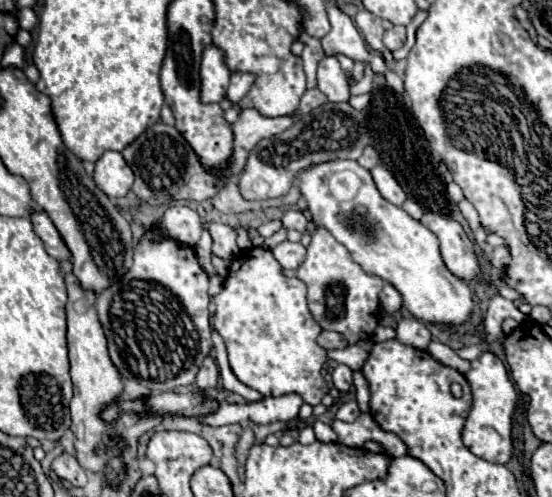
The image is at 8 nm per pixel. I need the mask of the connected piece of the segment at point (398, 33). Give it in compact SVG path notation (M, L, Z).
M392 26L384 32L384 46L388 50L398 50L406 40L406 28L404 26Z

